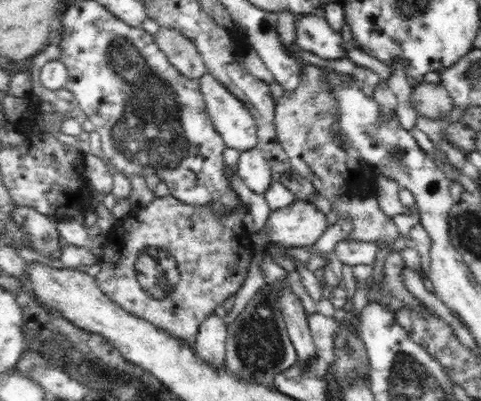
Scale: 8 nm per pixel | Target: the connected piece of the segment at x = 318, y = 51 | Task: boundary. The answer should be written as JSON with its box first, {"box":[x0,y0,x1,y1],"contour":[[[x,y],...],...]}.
{"box":[294,16,349,60],"contour":[[[296,16],[294,34],[295,42],[301,49],[327,60],[344,59],[349,47],[341,33],[334,31],[324,16]]]}

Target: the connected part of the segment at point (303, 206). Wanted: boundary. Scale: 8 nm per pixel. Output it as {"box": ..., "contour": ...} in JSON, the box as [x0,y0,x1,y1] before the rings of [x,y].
{"box":[265,200,328,247],"contour":[[[294,200],[286,207],[272,211],[265,223],[269,242],[287,247],[306,247],[315,244],[316,240],[328,228],[327,215],[320,211],[314,203]]]}

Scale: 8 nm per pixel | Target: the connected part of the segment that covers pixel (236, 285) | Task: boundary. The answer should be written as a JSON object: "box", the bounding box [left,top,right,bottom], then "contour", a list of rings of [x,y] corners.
{"box":[95,193,253,352],"contour":[[[170,193],[161,197],[155,196],[147,206],[142,207],[137,205],[132,207],[130,214],[121,219],[117,219],[113,224],[113,229],[105,235],[103,242],[104,250],[99,259],[100,272],[95,276],[97,285],[102,289],[102,292],[106,293],[114,303],[118,304],[126,312],[151,322],[158,329],[163,332],[168,332],[175,338],[180,338],[188,342],[188,345],[192,346],[196,352],[196,336],[198,336],[200,324],[208,316],[212,316],[212,313],[216,313],[215,310],[222,305],[222,302],[226,298],[238,292],[238,289],[244,284],[249,264],[253,258],[253,243],[250,240],[250,233],[242,225],[243,216],[244,209],[234,211],[229,215],[218,215],[210,205],[188,205],[182,203],[182,201],[179,201],[176,197],[170,195]]]}

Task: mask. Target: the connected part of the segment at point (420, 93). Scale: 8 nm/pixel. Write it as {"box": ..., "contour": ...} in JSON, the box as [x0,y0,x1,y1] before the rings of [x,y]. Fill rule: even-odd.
{"box":[412,82,453,118],"contour":[[[422,82],[413,88],[412,98],[418,112],[425,116],[437,118],[453,109],[453,100],[440,84]]]}

